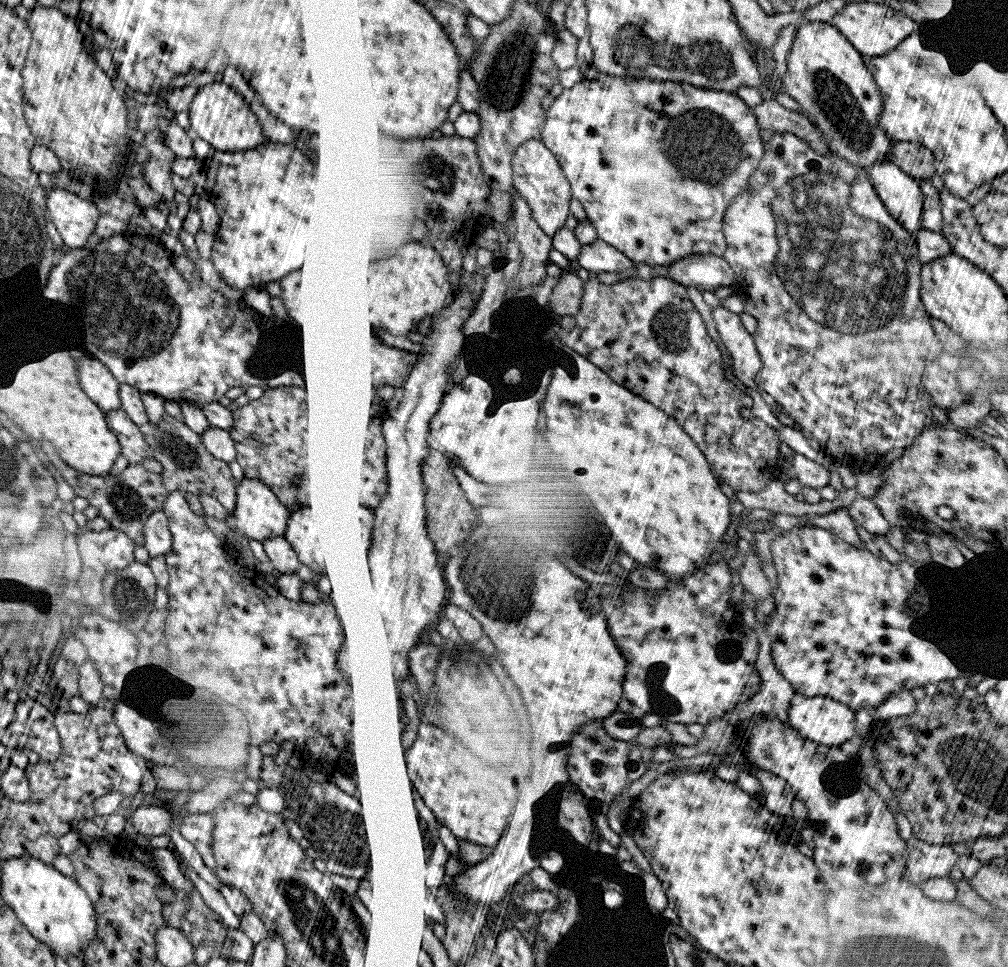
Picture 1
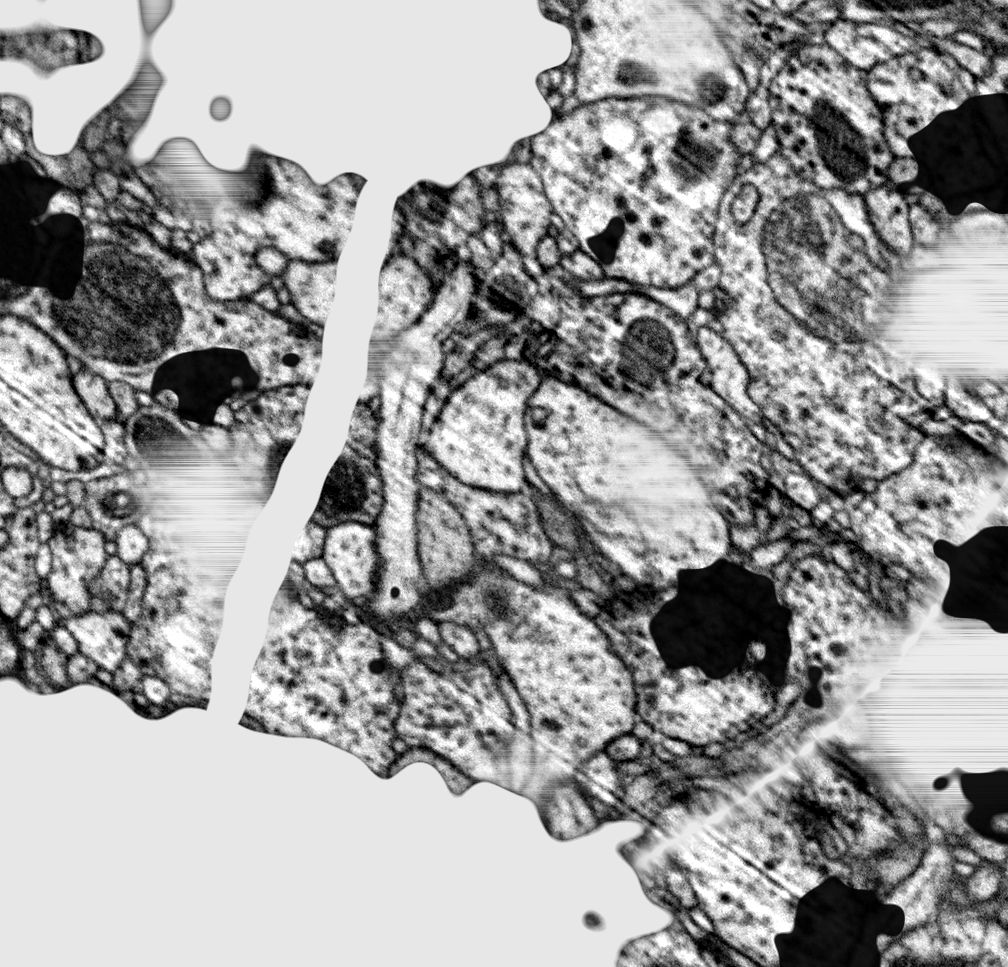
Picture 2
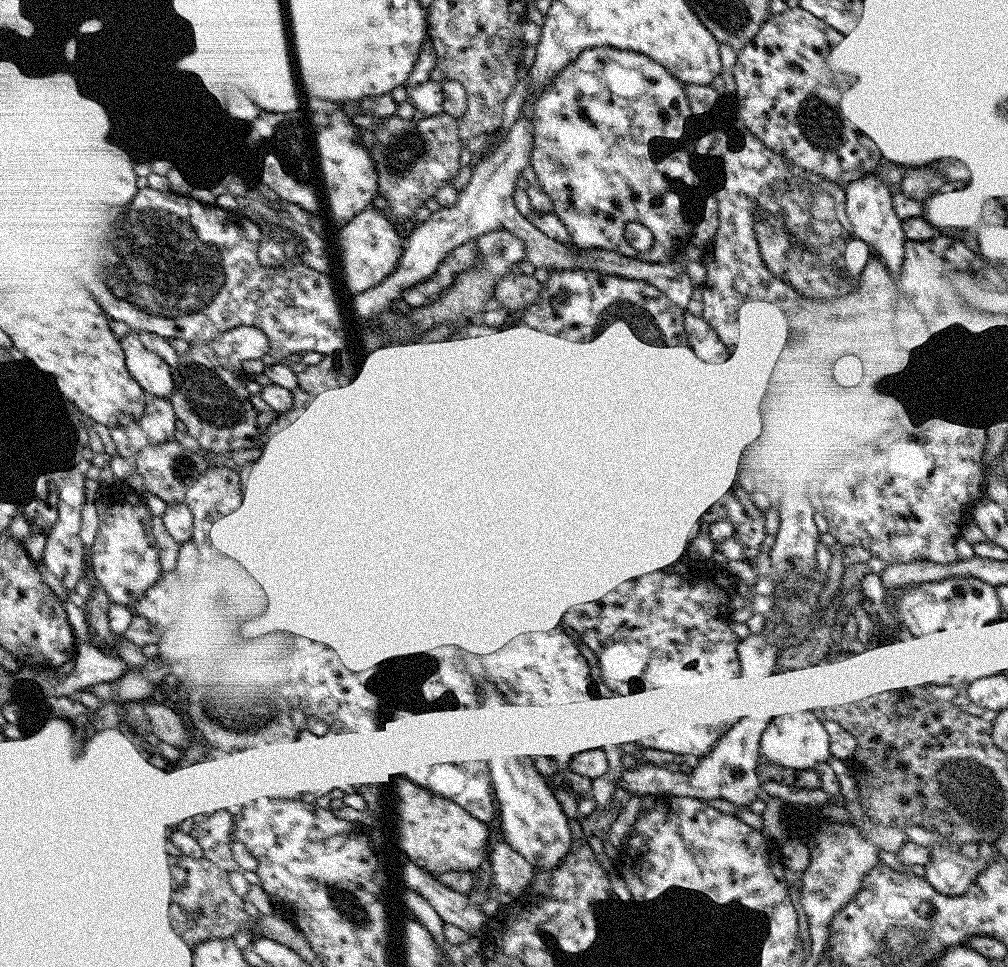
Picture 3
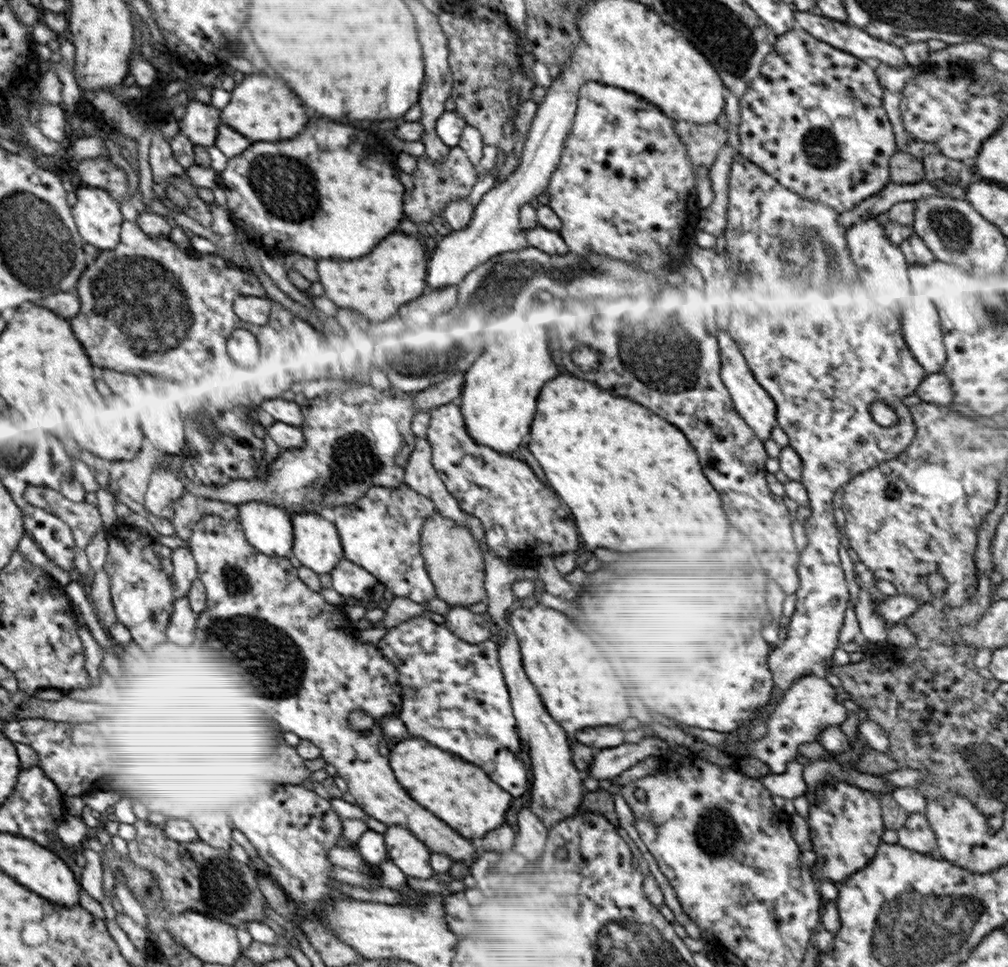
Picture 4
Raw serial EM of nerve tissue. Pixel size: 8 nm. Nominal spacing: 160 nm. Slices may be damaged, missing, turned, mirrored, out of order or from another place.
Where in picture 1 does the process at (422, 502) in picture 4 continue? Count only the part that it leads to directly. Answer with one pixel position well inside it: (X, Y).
(308, 530)

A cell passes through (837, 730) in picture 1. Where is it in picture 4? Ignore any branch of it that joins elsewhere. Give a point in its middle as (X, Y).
(810, 703)

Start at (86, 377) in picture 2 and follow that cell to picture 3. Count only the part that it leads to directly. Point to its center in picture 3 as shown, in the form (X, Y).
(150, 371)

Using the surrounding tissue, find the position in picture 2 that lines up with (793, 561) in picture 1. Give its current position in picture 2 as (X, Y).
(787, 581)

